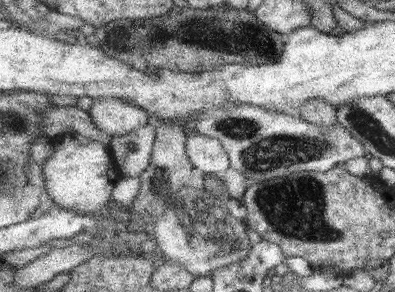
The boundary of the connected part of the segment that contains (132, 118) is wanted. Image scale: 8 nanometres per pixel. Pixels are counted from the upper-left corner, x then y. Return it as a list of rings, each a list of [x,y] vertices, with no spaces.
[[[98,98],[94,101],[89,114],[100,130],[110,132],[109,138],[126,136],[150,122],[150,112],[124,103],[120,98]]]

